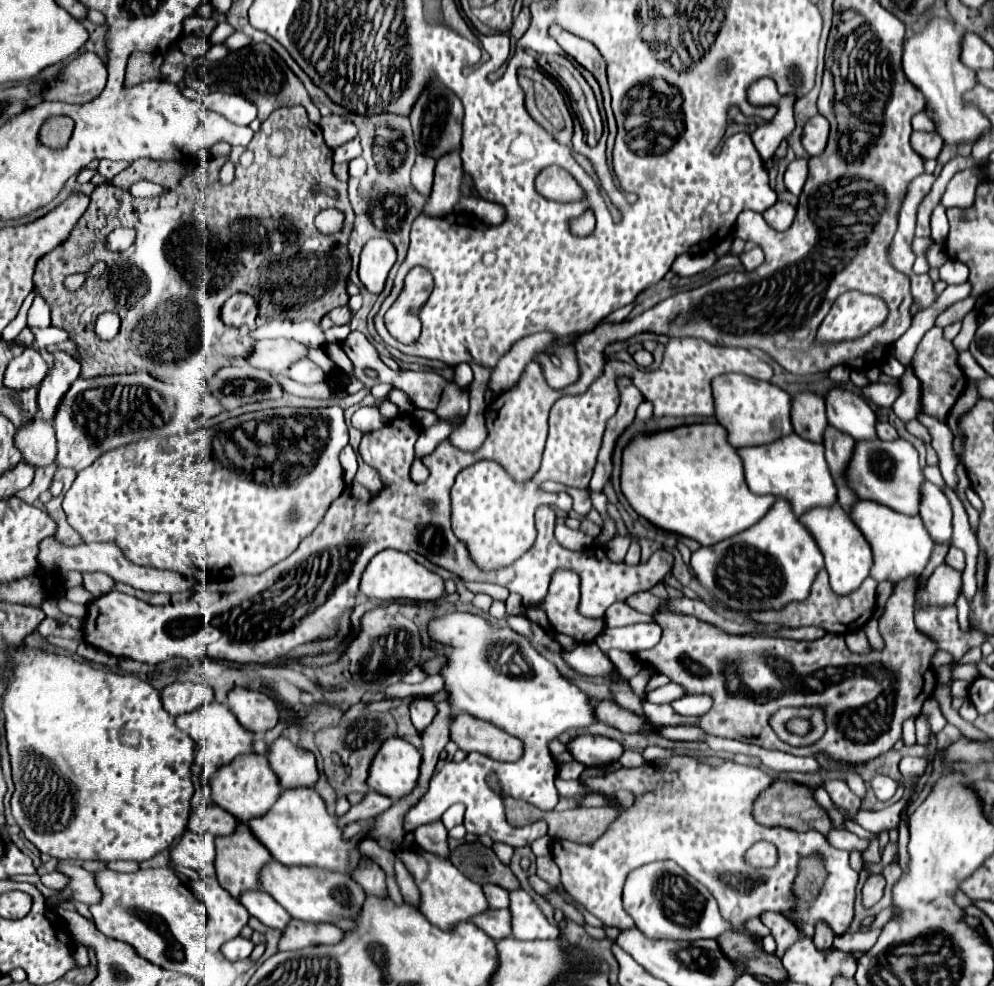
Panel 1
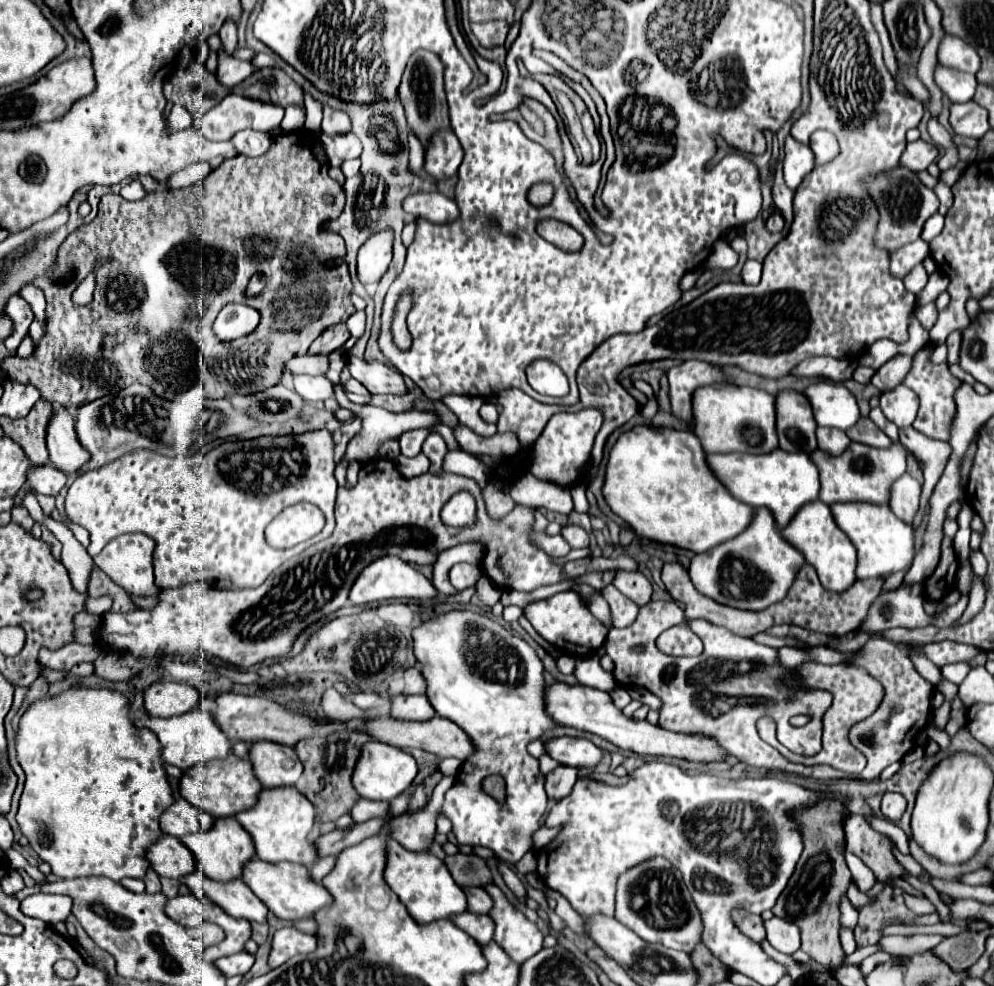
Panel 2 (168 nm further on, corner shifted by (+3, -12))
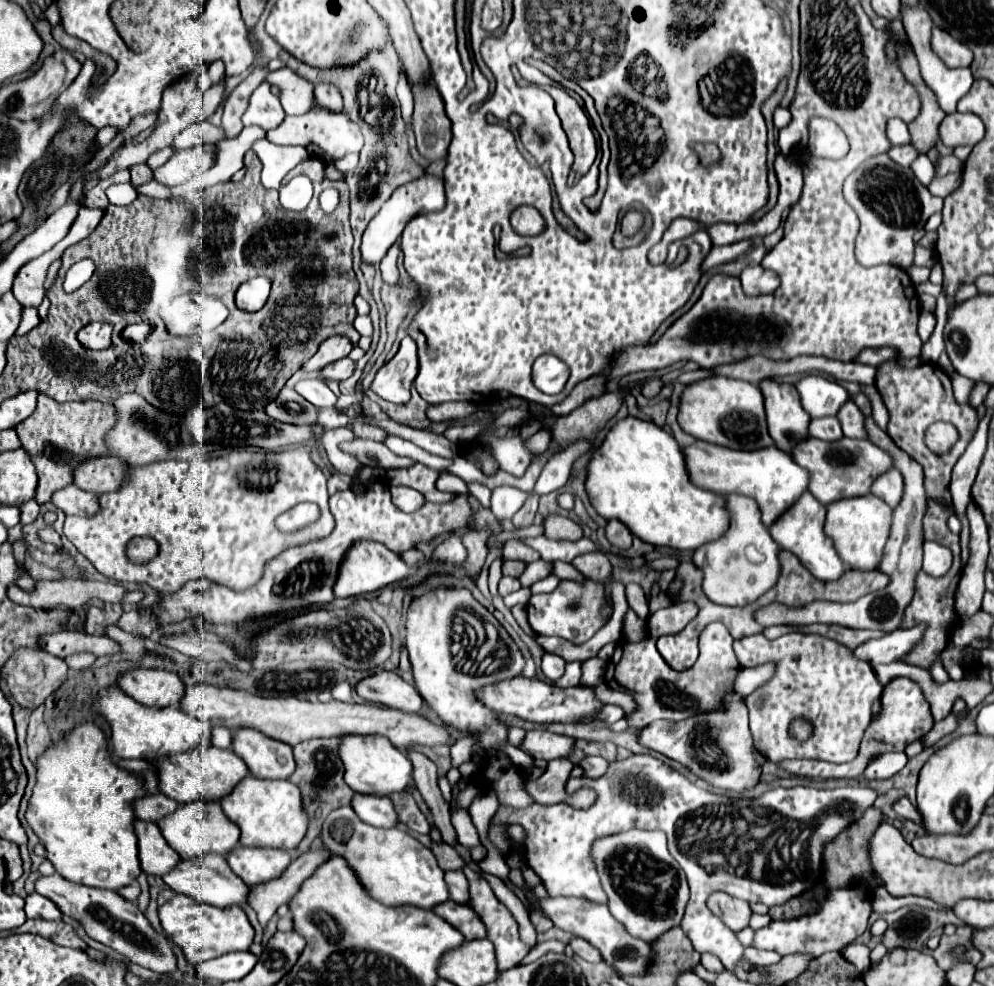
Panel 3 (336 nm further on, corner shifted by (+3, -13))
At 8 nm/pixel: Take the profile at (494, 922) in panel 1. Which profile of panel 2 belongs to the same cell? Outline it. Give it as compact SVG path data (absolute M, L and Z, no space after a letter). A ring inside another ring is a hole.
M467 910L463 914L453 914L451 920L481 946L485 946L493 938L493 920L487 914L473 914Z

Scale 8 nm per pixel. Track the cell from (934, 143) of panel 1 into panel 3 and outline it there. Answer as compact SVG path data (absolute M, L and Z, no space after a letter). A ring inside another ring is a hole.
M899 145L889 151L889 157L895 163L899 163L901 167L909 167L913 163L913 159L917 159L917 155L919 155L919 151L915 151L913 145Z

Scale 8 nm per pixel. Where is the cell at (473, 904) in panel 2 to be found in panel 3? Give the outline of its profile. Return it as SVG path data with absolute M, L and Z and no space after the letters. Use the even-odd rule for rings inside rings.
M449 871L445 873L445 881L449 887L449 895L453 901L465 905L469 903L469 887L467 887L467 879L463 875L463 871Z

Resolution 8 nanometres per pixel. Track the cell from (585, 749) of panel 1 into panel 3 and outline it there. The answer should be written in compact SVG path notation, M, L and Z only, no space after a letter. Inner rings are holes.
M535 729L525 735L521 749L527 751L529 755L533 755L535 759L545 759L545 761L559 759L559 757L569 759L575 749L575 743L577 743L577 739L573 739L573 737L555 735L555 733L543 731L543 729Z

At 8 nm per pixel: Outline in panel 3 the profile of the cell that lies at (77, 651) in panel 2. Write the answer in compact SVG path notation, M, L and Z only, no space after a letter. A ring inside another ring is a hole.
M39 649L15 651L15 655L1 669L1 677L7 681L9 691L25 707L39 707L67 679L67 673L69 673L69 667L63 659Z

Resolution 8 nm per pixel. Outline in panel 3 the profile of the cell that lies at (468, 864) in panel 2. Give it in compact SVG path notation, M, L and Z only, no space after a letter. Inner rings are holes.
M433 843L433 855L437 857L437 863L443 871L461 871L465 869L463 857L447 843Z

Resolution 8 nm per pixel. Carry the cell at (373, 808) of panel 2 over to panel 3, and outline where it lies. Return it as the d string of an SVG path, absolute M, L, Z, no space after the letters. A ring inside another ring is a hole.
M355 795L351 801L353 811L361 821L381 829L393 829L399 823L399 815L389 797L379 795Z

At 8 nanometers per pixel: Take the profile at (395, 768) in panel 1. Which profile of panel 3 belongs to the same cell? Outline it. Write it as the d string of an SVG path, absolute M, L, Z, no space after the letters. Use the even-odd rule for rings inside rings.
M345 735L341 739L339 755L345 763L345 783L363 795L391 795L405 791L411 783L411 761L389 739L381 735Z

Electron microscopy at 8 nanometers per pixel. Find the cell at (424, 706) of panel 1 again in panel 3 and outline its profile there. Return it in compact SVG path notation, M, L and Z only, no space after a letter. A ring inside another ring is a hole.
M379 671L371 677L365 677L355 689L371 703L381 703L405 713L419 713L425 703L411 683L403 681L397 673L391 671Z

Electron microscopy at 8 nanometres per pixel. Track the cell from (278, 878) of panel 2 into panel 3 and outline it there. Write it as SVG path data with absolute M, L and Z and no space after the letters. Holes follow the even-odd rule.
M237 845L237 849L227 855L227 863L233 873L241 877L249 887L277 879L289 867L291 861L293 859L287 851L257 849L243 845Z

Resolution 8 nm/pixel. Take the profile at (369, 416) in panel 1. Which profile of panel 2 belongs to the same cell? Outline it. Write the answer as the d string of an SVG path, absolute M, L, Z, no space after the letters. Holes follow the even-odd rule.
M341 384L334 385L334 397L338 401L339 405L355 412L361 420L363 420L363 428L359 434L355 434L351 440L349 440L349 446L347 446L347 452L345 452L345 458L349 460L359 460L359 462L369 462L369 460L375 460L377 458L377 450L379 450L379 444L389 440L389 438L399 438L403 432L407 430L413 430L413 428L425 428L425 426L433 426L439 422L439 418L431 412L417 412L417 410L409 410L409 412L403 412L403 414L393 414L385 408L375 406L361 406L352 403L347 398L347 392Z

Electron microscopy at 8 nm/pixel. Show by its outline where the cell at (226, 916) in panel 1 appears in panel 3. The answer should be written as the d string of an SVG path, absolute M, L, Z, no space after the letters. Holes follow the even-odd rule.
M169 899L165 905L159 907L159 919L161 919L161 927L167 933L169 939L173 939L175 945L179 945L187 957L189 963L199 965L203 961L233 953L233 951L247 951L249 945L253 943L253 927L245 915L245 911L241 907L227 907L227 909L219 909L207 903L191 903L193 907L189 907L189 903L175 903L173 899Z

